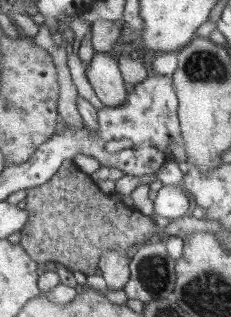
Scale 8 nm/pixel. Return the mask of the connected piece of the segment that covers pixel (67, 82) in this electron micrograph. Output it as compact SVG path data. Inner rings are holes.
M46 33L38 35L35 40L38 46L46 48L54 59L58 71L58 82L61 84L61 95L59 96L59 113L68 128L82 130L85 126L85 120L78 108L79 90L73 81L73 74L68 66L68 54L62 48L56 48L54 40Z

